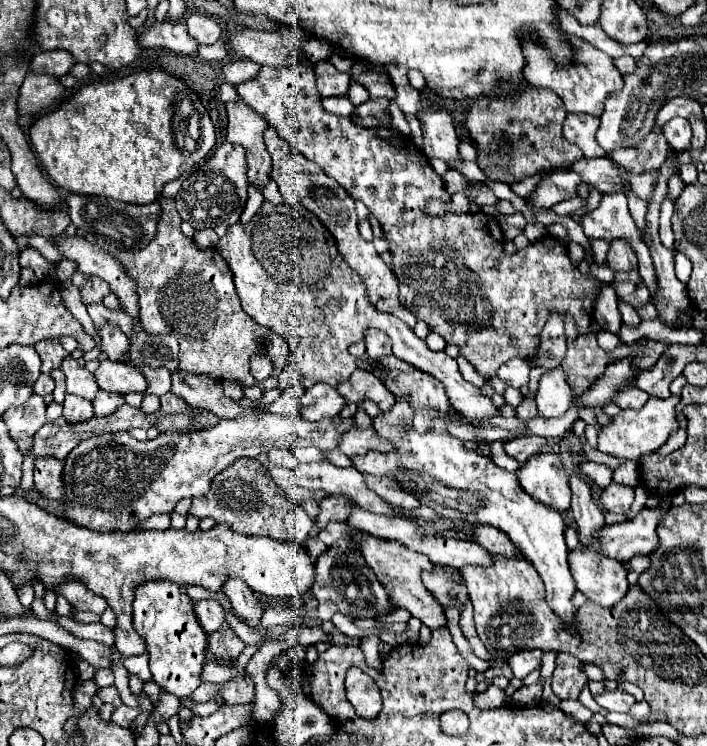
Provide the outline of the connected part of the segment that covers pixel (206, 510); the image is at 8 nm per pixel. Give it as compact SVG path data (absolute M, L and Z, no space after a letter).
M238 458L232 466L222 470L210 486L210 492L202 498L194 498L188 510L190 516L214 518L216 524L228 524L232 530L250 536L268 536L274 540L282 540L284 534L284 516L292 510L294 504L286 496L286 492L260 470L260 464L254 458Z

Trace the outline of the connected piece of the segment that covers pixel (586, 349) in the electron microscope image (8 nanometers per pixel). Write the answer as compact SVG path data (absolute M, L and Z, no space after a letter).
M592 332L580 334L574 342L570 342L568 352L564 356L564 368L568 372L568 380L574 392L586 392L592 386L592 382L598 376L602 376L610 360L612 356L596 344L596 336Z

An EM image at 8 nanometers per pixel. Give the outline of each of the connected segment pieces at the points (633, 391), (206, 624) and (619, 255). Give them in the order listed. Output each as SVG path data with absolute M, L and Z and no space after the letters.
M626 388L624 392L620 392L614 398L614 404L618 404L620 408L640 408L648 398L650 398L650 394L640 392L638 388Z
M216 600L194 602L194 610L196 610L198 622L206 630L206 634L214 634L224 624L224 610Z
M612 240L610 242L610 250L608 250L608 266L612 270L622 270L622 272L628 272L628 270L638 270L638 264L636 264L636 256L632 254L632 248L628 246L626 240Z

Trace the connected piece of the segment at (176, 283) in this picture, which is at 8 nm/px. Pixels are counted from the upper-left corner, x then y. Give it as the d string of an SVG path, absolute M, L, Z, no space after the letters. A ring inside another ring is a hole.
M160 198L162 216L156 238L142 250L118 252L116 258L136 282L140 302L140 322L146 334L172 334L180 342L178 366L188 374L206 374L214 380L234 380L242 386L258 386L270 390L278 384L278 376L288 360L288 342L266 326L256 326L240 306L234 290L232 272L224 258L214 250L200 250L194 240L182 234L180 216L174 200ZM258 350L266 350L274 362L274 372L258 382L250 374L248 358Z

